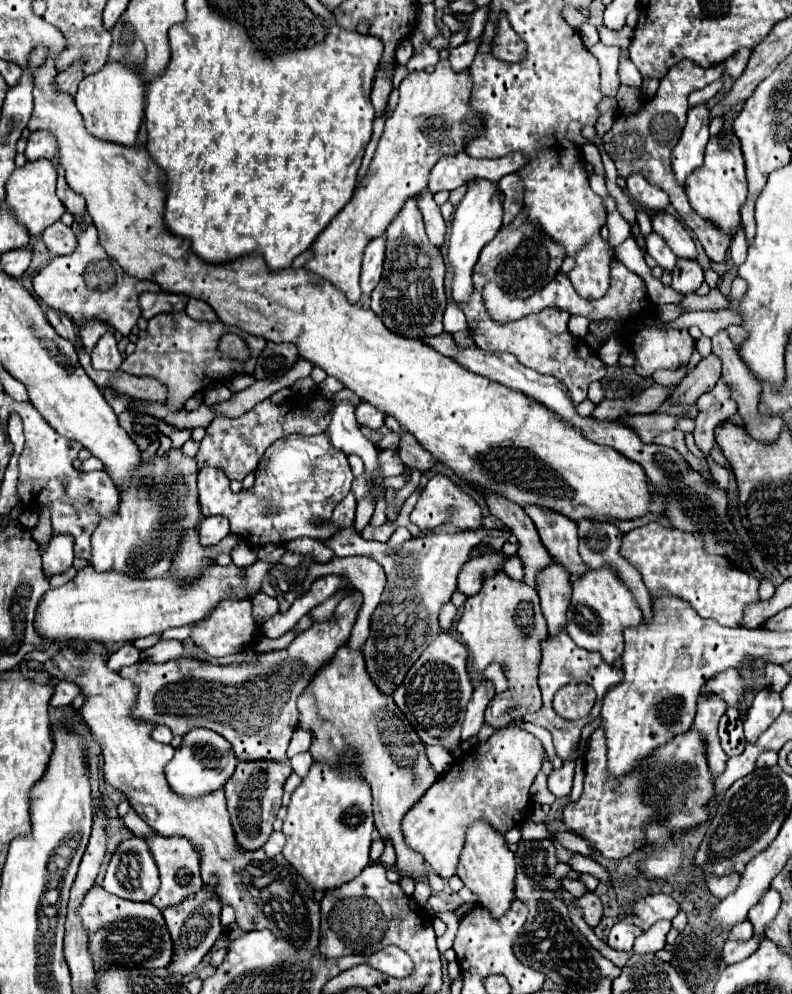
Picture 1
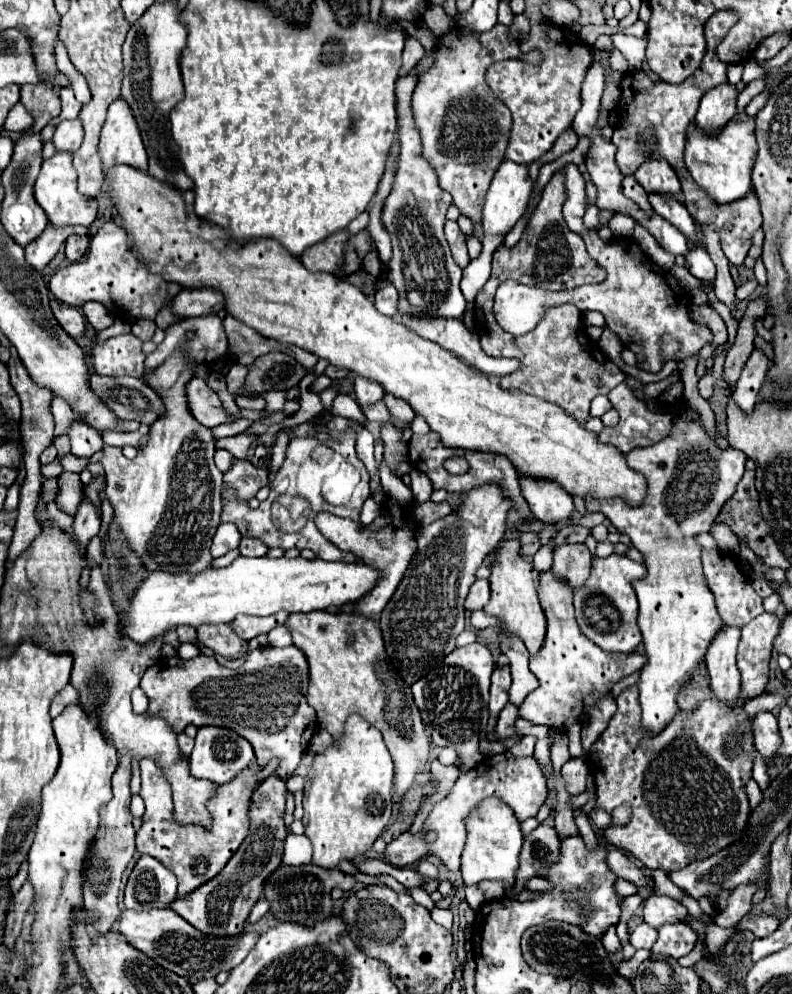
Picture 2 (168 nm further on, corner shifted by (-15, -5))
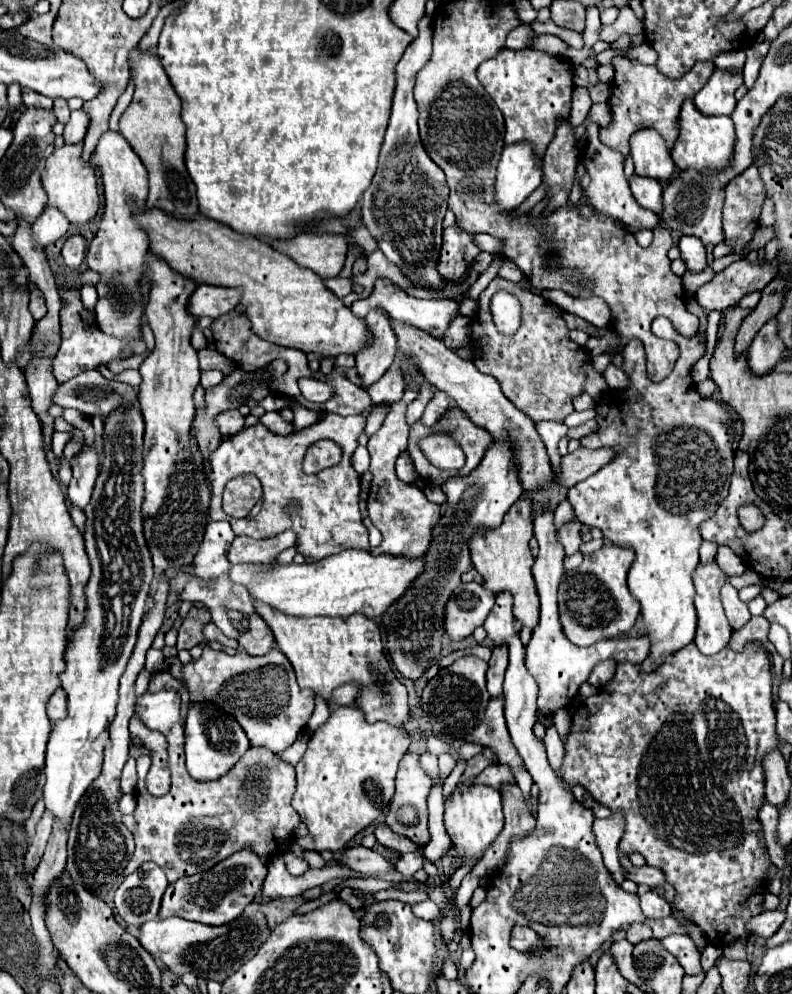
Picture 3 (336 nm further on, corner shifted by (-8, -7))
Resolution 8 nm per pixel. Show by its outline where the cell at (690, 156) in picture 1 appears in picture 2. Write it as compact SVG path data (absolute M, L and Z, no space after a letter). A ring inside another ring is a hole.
M723 84L719 88L709 90L697 110L697 126L707 134L715 134L735 116L737 88L731 84Z

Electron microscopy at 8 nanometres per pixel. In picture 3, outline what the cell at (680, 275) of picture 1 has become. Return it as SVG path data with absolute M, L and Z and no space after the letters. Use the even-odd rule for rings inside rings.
M682 236L678 248L680 248L680 258L684 260L688 270L700 272L706 268L706 250L704 244L700 244L700 240L696 240L694 236Z

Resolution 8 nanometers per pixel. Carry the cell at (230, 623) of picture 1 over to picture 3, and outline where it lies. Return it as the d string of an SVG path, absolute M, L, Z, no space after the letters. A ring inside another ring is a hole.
M208 624L206 628L204 628L204 638L208 640L208 642L220 642L220 644L224 644L224 646L230 646L230 648L236 648L236 640L232 640L232 638L226 638L214 624Z

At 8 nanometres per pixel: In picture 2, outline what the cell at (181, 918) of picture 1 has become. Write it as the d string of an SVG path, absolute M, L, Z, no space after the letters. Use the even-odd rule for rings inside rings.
M279 776L265 778L251 796L251 806L247 812L249 834L239 846L239 850L231 856L227 866L211 882L205 882L189 896L177 898L171 904L171 908L199 932L219 932L219 936L235 936L243 930L243 924L253 904L261 896L265 878L281 864L283 858L283 842L287 836L283 822L285 798L287 798L285 780Z

